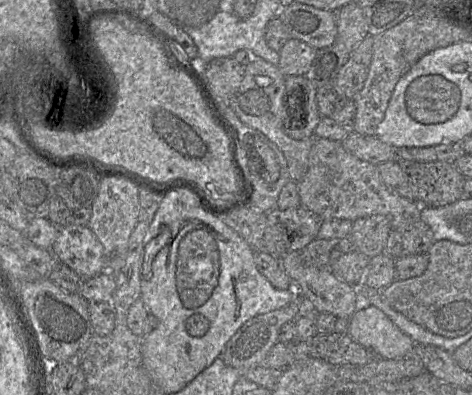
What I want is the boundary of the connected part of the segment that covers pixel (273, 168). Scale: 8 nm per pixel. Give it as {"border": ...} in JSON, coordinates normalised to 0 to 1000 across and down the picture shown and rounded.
{"border":[[[555,337],[528,342],[540,354],[538,377],[532,377],[534,397],[553,400],[549,418],[557,413],[557,425],[549,423],[549,451],[583,461],[591,448],[604,448],[612,461],[608,410],[593,377]]]}

